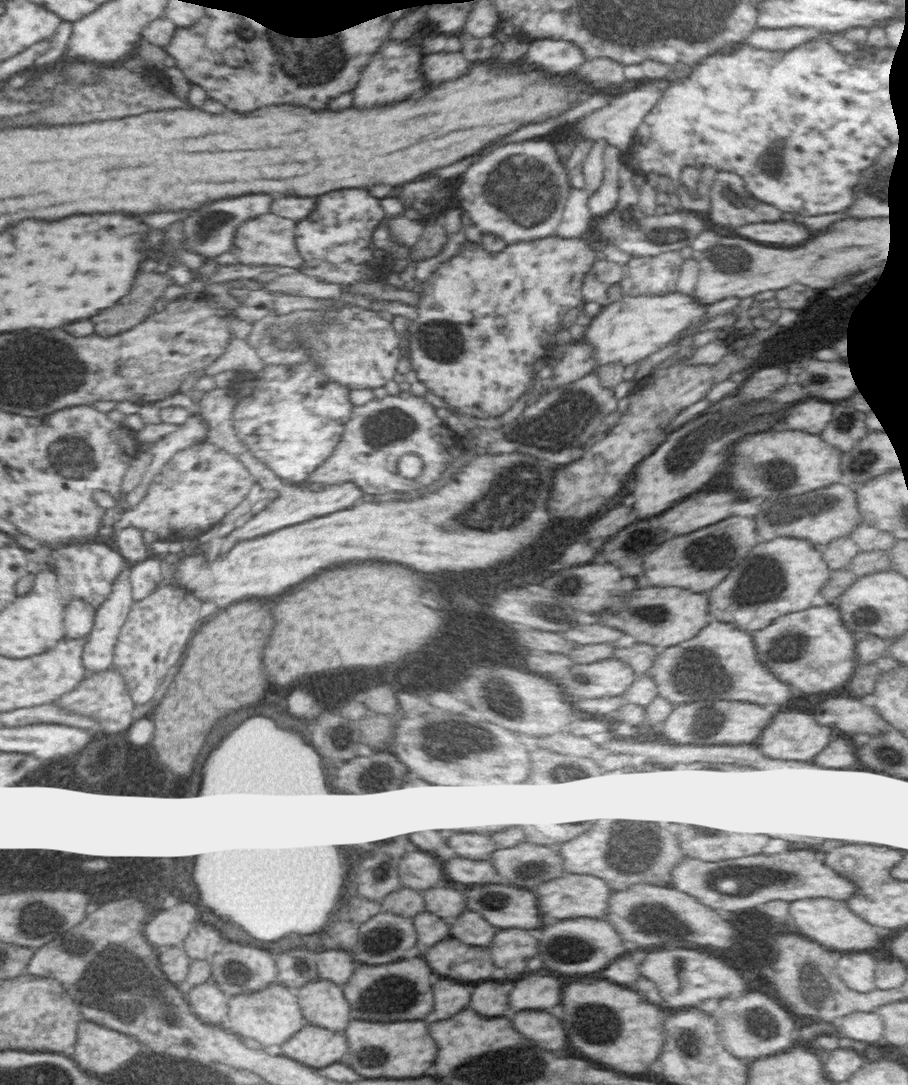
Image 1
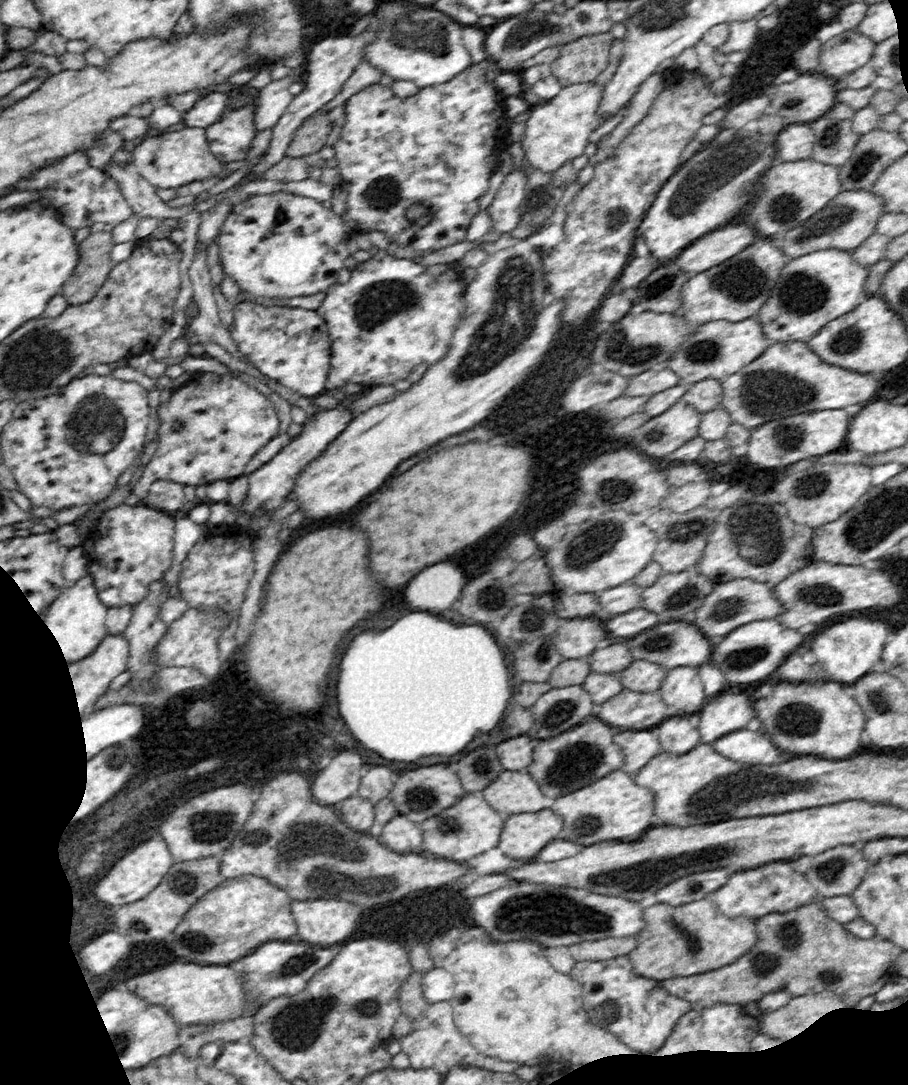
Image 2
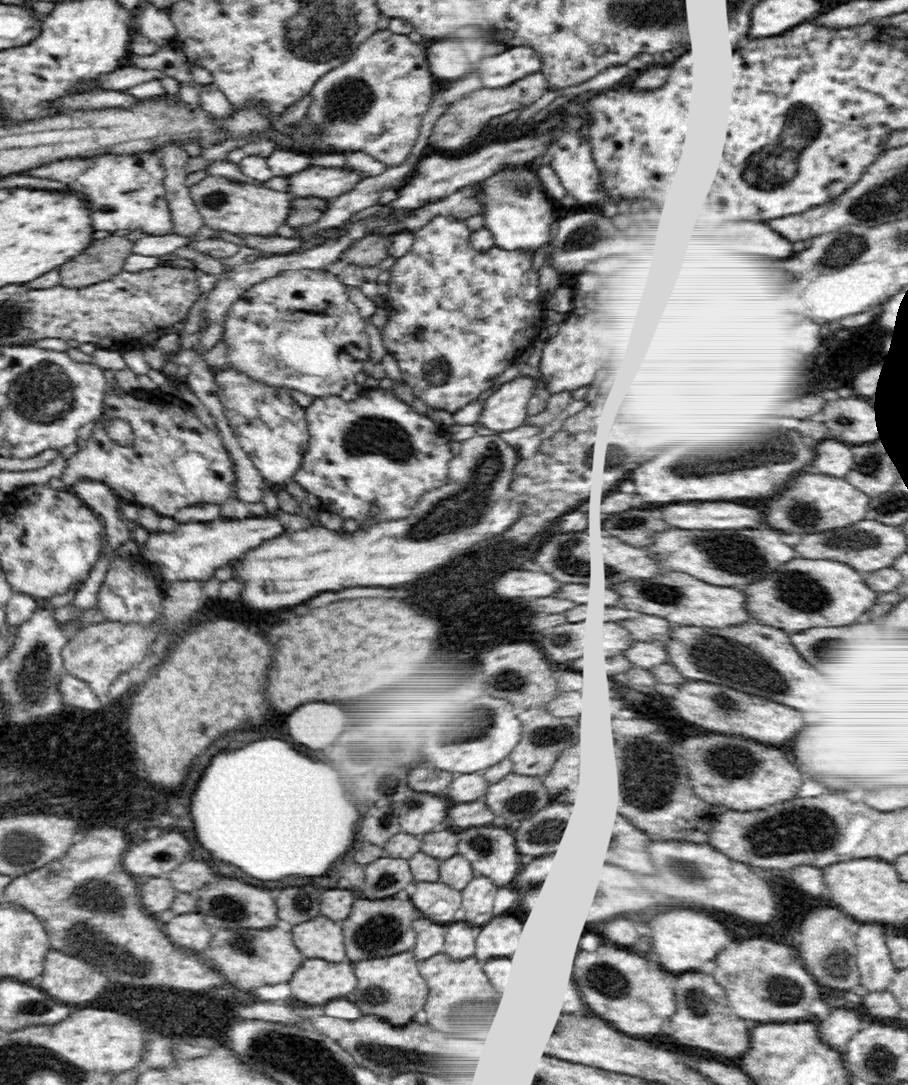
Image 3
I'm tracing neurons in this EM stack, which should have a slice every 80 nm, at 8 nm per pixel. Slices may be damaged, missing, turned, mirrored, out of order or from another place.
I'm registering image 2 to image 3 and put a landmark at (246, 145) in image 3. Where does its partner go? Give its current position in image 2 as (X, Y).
(150, 95)

